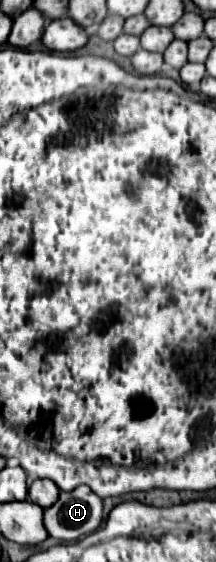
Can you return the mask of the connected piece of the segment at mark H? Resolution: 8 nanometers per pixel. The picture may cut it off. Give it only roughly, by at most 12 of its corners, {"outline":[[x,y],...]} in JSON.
{"outline":[[88,486],[60,492],[44,528],[80,540],[102,522],[102,498]]}

